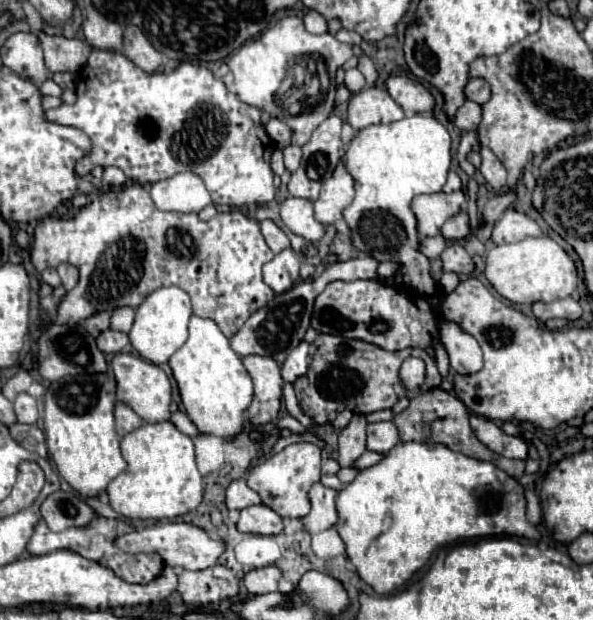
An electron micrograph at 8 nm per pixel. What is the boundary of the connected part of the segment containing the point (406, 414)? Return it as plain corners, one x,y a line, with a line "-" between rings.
434,388
434,390
428,390
424,394
418,394
416,398
412,398
410,406
404,412
394,416
394,424
398,428
400,440
404,440
404,442
408,442
408,440
414,440
414,442
438,442
438,444
444,444
450,450
462,452
466,456
500,464
500,468
504,472
508,472
514,478
520,478
524,474
524,460
508,460
508,458
502,458
502,456
494,454
490,448
486,448
474,436
474,432
472,432
472,428
468,424
468,418
470,418
468,408
454,394
444,392
440,388

